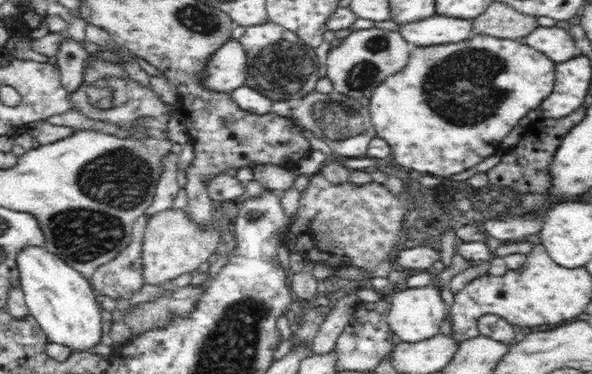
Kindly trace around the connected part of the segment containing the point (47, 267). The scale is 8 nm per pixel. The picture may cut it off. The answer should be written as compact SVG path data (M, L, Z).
M26 246L17 254L16 262L20 273L19 286L23 290L30 315L38 321L51 343L68 347L70 353L88 352L101 344L103 318L101 318L102 311L99 307L100 298L95 296L94 289L84 274L77 272L73 265L66 264L56 254L42 246Z

